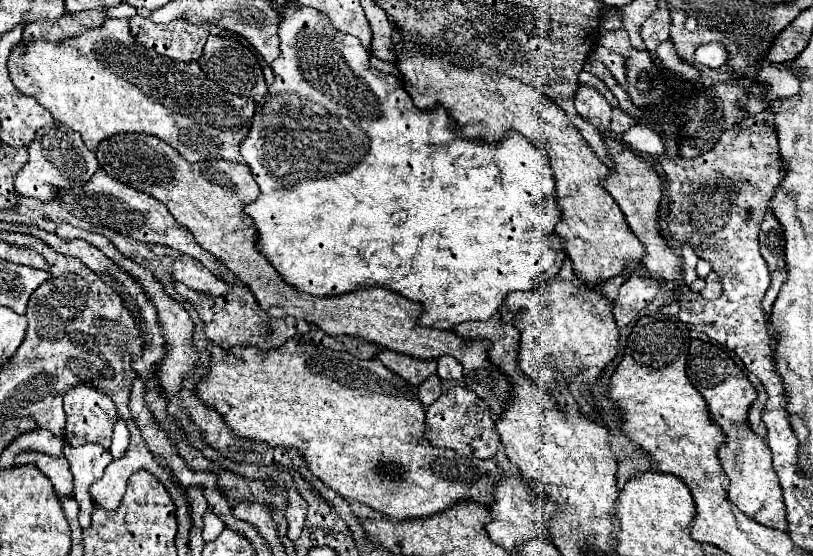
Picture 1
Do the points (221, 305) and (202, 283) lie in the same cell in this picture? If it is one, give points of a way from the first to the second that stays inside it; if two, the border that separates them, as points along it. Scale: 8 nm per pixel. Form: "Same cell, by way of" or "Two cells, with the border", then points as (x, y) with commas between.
Two cells, with the border (175, 281), (184, 283), (197, 295), (215, 297), (226, 295), (233, 286)

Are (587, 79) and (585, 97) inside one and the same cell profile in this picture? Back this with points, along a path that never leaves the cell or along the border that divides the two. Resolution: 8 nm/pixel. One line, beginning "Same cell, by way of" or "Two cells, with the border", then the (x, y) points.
Two cells, with the border (579, 85), (594, 88), (596, 92), (599, 92), (602, 96), (604, 96), (604, 98), (606, 98), (608, 104), (614, 106)

